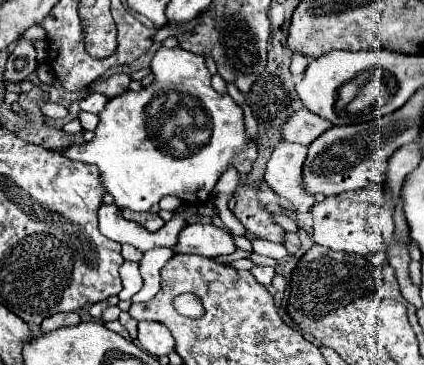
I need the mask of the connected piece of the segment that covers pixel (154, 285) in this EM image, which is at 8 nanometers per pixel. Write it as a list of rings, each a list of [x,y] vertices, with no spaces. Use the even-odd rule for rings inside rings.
[[[154,248],[144,252],[140,260],[140,274],[144,278],[144,288],[132,298],[132,302],[148,302],[160,290],[160,270],[174,256],[170,248]]]

